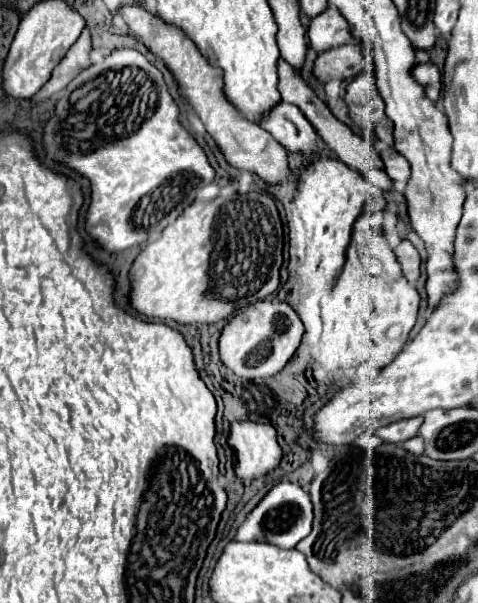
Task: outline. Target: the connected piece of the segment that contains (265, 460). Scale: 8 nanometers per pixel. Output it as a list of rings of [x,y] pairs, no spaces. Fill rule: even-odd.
[[[234,421],[228,435],[228,445],[234,449],[234,471],[248,483],[278,467],[282,449],[276,441],[276,429],[268,423]]]

